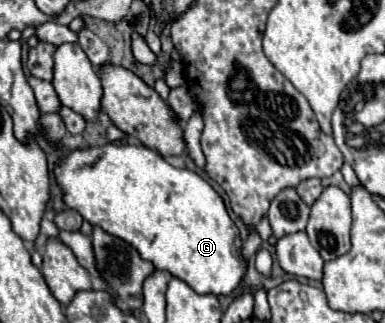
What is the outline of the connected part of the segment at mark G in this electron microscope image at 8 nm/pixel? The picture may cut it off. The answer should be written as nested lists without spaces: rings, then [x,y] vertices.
[[[104,144],[104,146],[86,148],[86,150],[72,150],[72,152],[66,156],[66,160],[62,160],[62,162],[54,168],[54,174],[56,174],[56,178],[58,178],[58,184],[64,188],[64,202],[66,202],[66,206],[70,206],[72,210],[80,212],[82,218],[88,220],[92,226],[100,226],[104,232],[108,232],[108,234],[112,234],[112,236],[116,236],[116,238],[120,238],[120,240],[132,244],[132,246],[140,252],[140,256],[142,256],[144,260],[150,260],[158,270],[168,270],[172,276],[184,280],[194,292],[198,292],[198,294],[214,294],[214,296],[222,296],[222,294],[228,296],[228,294],[232,294],[232,292],[240,286],[240,282],[244,280],[246,270],[248,270],[248,262],[246,262],[246,258],[242,256],[242,238],[240,238],[240,232],[238,232],[234,220],[230,218],[230,214],[228,214],[228,210],[226,210],[226,204],[224,204],[224,200],[220,198],[220,194],[218,194],[204,178],[200,178],[196,172],[192,172],[192,170],[188,170],[188,168],[174,168],[174,166],[168,164],[158,152],[154,152],[154,150],[146,148],[146,146],[134,146],[134,144],[122,144],[122,146],[120,146],[120,144]]]

